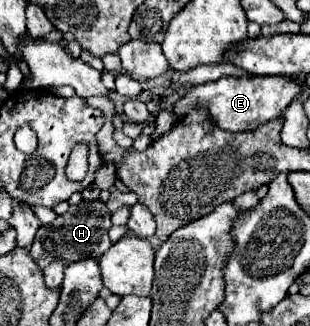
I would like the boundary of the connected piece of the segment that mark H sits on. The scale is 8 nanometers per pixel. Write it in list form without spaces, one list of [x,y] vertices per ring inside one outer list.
[[[82,201],[80,205],[70,205],[68,211],[60,217],[56,217],[52,223],[42,225],[36,233],[34,245],[30,247],[30,255],[34,261],[44,269],[50,261],[60,259],[66,265],[80,261],[80,259],[100,259],[102,253],[112,245],[108,237],[108,229],[112,227],[110,223],[110,211],[104,201]]]

